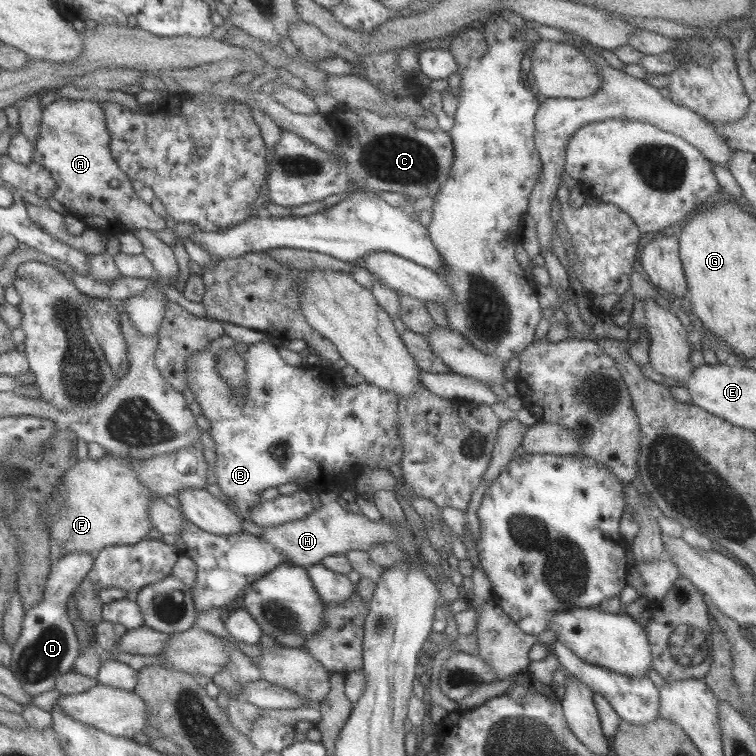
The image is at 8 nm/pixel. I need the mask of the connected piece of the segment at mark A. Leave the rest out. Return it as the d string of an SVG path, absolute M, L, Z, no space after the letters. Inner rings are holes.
M58 97L44 108L41 136L33 161L51 171L57 183L53 198L66 208L69 215L83 221L86 228L113 236L137 228L149 231L167 229L165 218L135 194L130 176L115 160L111 139L103 101ZM111 180L121 180L123 184L111 188Z

